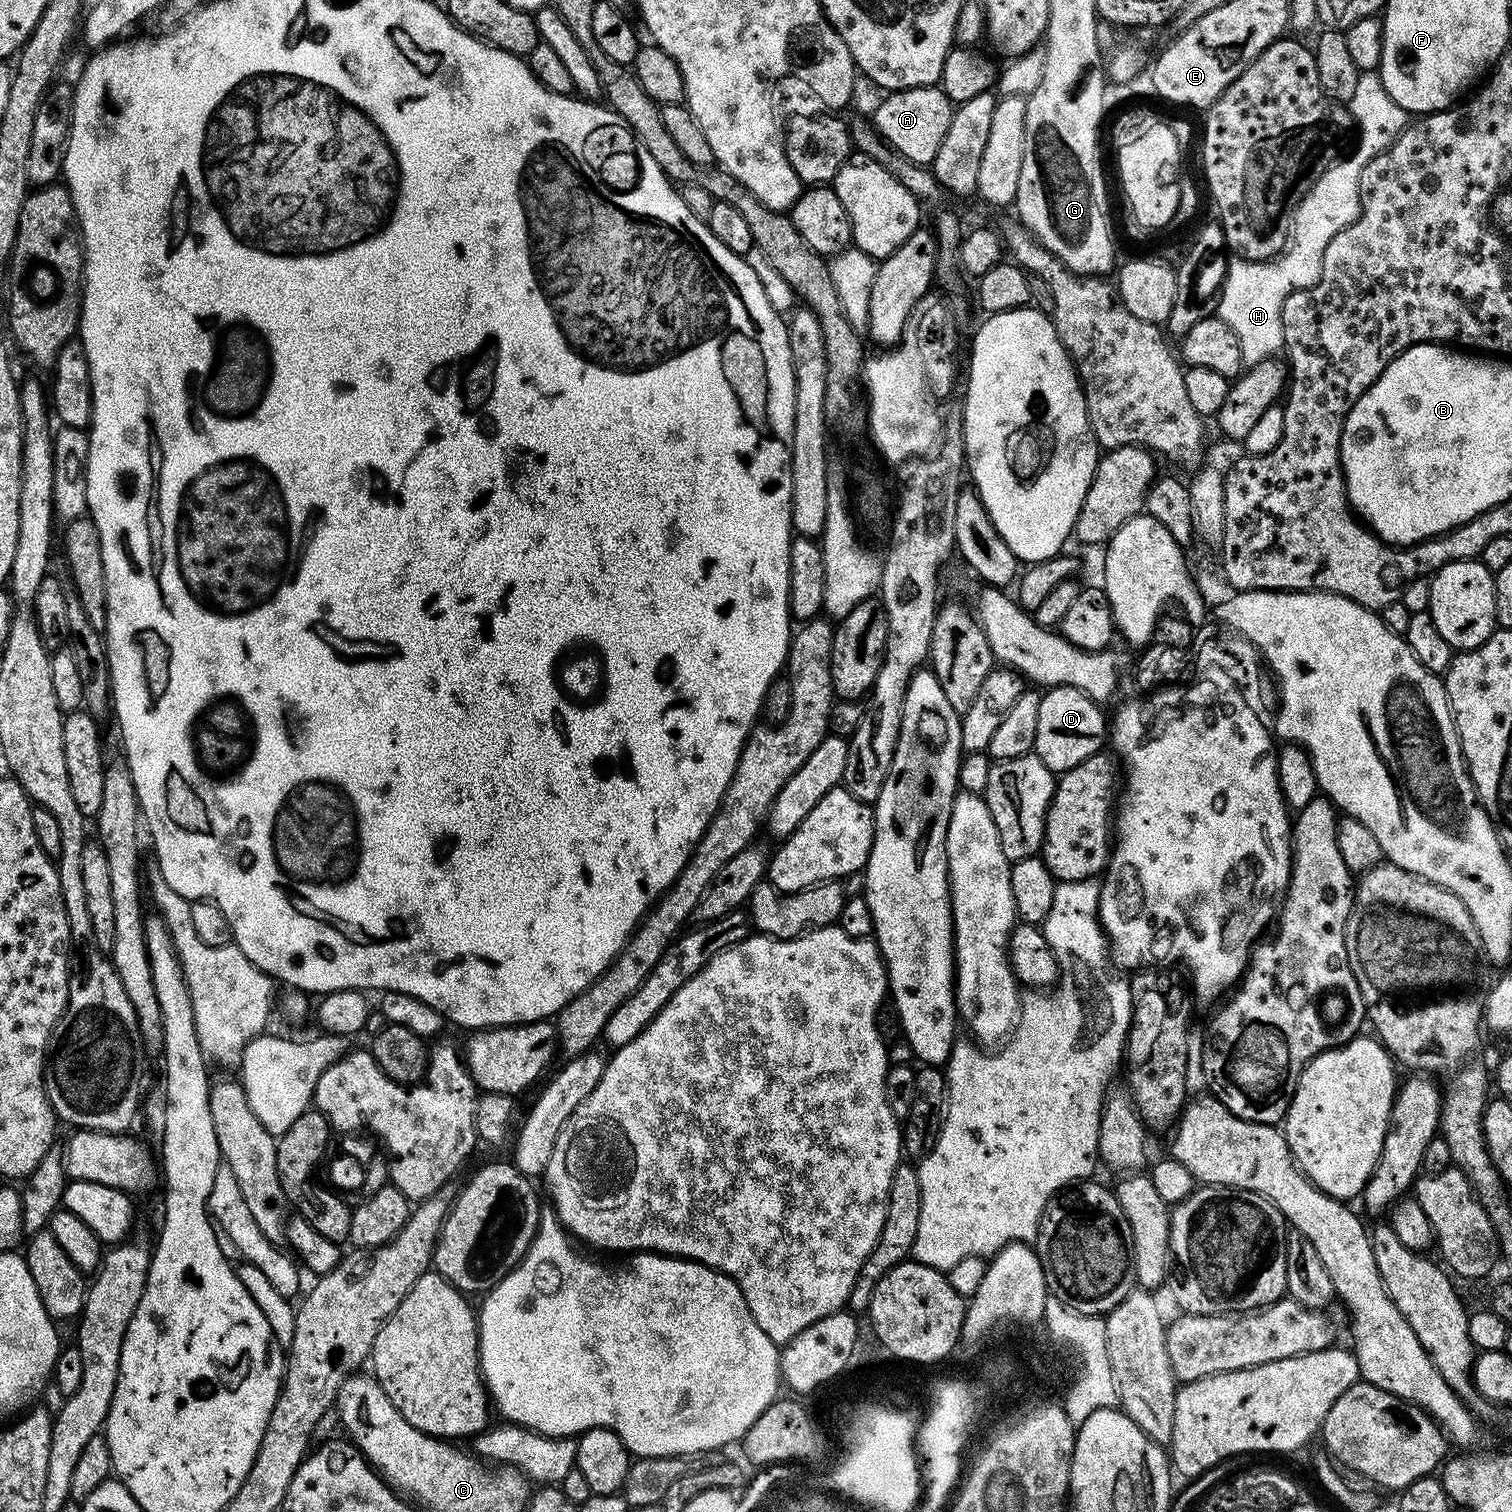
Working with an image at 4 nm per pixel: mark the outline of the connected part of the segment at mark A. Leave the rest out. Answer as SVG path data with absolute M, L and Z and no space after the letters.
M940 86L930 88L904 88L900 92L889 91L888 96L876 108L874 123L876 133L892 146L898 154L910 158L915 164L931 165L932 159L938 154L938 146L942 146L942 138L946 138L946 130L950 130L950 118L954 111L954 103Z

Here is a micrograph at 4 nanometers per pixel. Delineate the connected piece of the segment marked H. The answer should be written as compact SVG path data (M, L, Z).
M1361 72L1358 78L1358 90L1354 90L1354 98L1350 102L1350 116L1356 124L1360 127L1360 145L1353 150L1352 156L1348 156L1337 159L1333 162L1327 170L1318 178L1318 182L1314 185L1310 191L1306 194L1306 198L1302 198L1302 202L1298 206L1296 211L1296 217L1292 223L1292 235L1289 239L1287 248L1276 257L1275 260L1241 260L1239 258L1232 259L1233 261L1228 266L1228 273L1224 276L1224 289L1221 290L1220 296L1218 292L1218 315L1222 322L1226 322L1226 326L1230 326L1230 330L1234 330L1234 334L1238 334L1238 342L1242 346L1242 358L1244 359L1245 365L1251 366L1262 362L1263 360L1273 359L1284 347L1284 331L1282 330L1282 306L1286 302L1286 298L1291 292L1297 292L1299 288L1309 288L1314 286L1318 282L1320 277L1320 271L1322 270L1322 258L1324 257L1324 251L1326 246L1330 246L1330 238L1334 238L1334 234L1338 234L1348 224L1352 224L1358 218L1360 213L1360 179L1362 178L1362 170L1368 165L1369 161L1373 160L1374 157L1387 150L1389 146L1394 143L1400 136L1400 131L1408 127L1410 123L1410 114L1402 106L1398 106L1394 102L1394 98L1390 98L1390 94L1386 94L1386 90L1382 86L1379 75L1376 72Z

